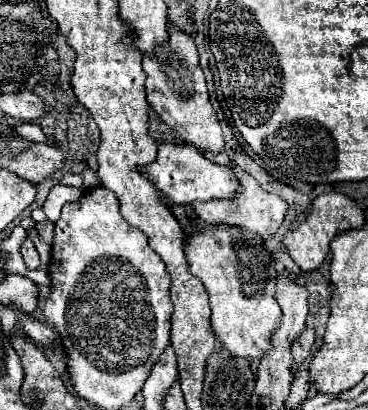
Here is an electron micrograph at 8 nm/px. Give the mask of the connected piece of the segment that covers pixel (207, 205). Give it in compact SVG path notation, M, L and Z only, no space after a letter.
M230 162L228 168L240 180L238 192L230 200L210 200L210 202L202 202L202 204L190 204L192 214L198 216L198 220L202 220L206 224L236 226L236 228L244 228L244 230L248 230L252 234L258 234L262 240L272 238L278 232L278 228L282 226L282 222L284 222L288 204L278 194L266 192L264 188L260 188L260 184L248 172L244 172L240 166L236 166L234 162Z

